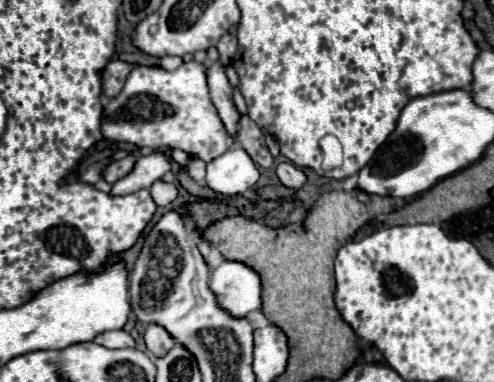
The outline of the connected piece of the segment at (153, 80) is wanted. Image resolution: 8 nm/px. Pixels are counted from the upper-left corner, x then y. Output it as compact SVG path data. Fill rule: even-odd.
M184 62L180 68L174 72L168 72L160 66L138 66L128 74L128 80L116 96L116 100L106 102L104 106L104 116L102 116L102 132L110 142L130 142L136 144L138 148L160 148L160 146L170 146L170 148L182 148L190 152L196 158L202 158L204 162L214 160L216 156L224 154L228 148L234 146L234 140L224 132L222 120L210 100L208 92L208 76L206 76L208 64L200 62Z

